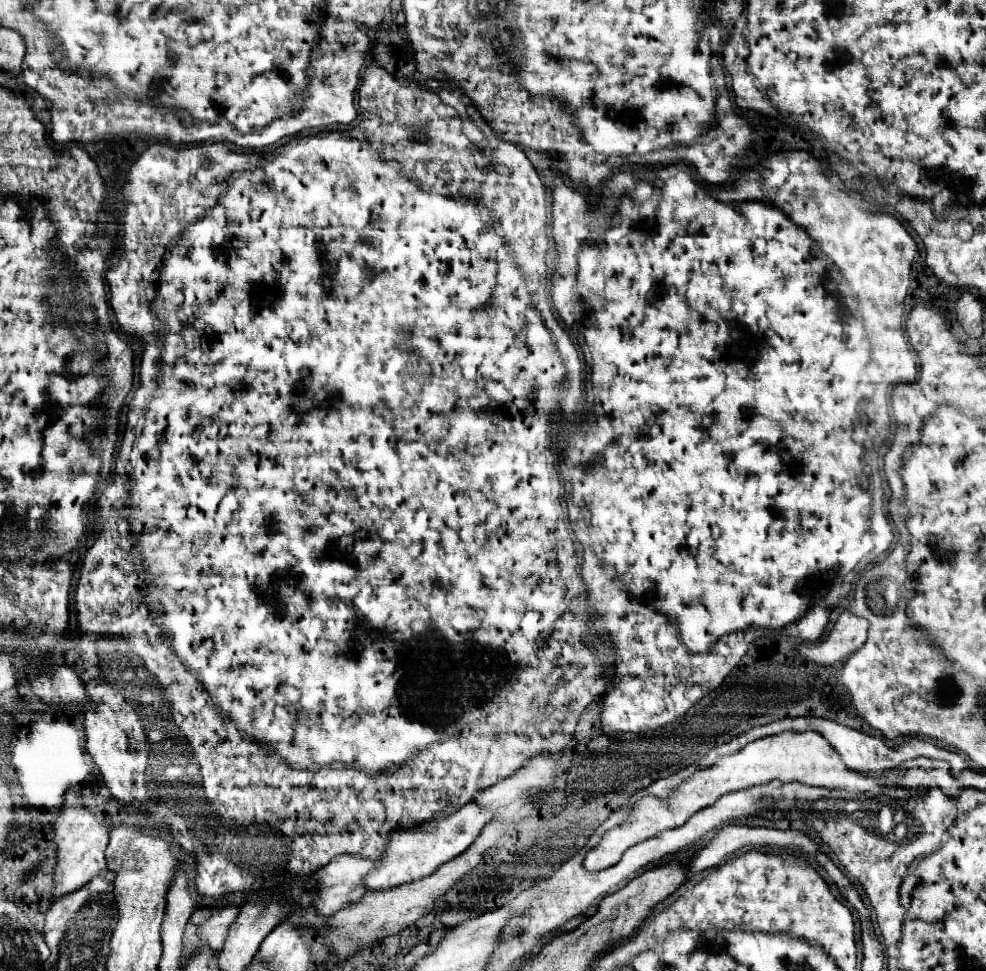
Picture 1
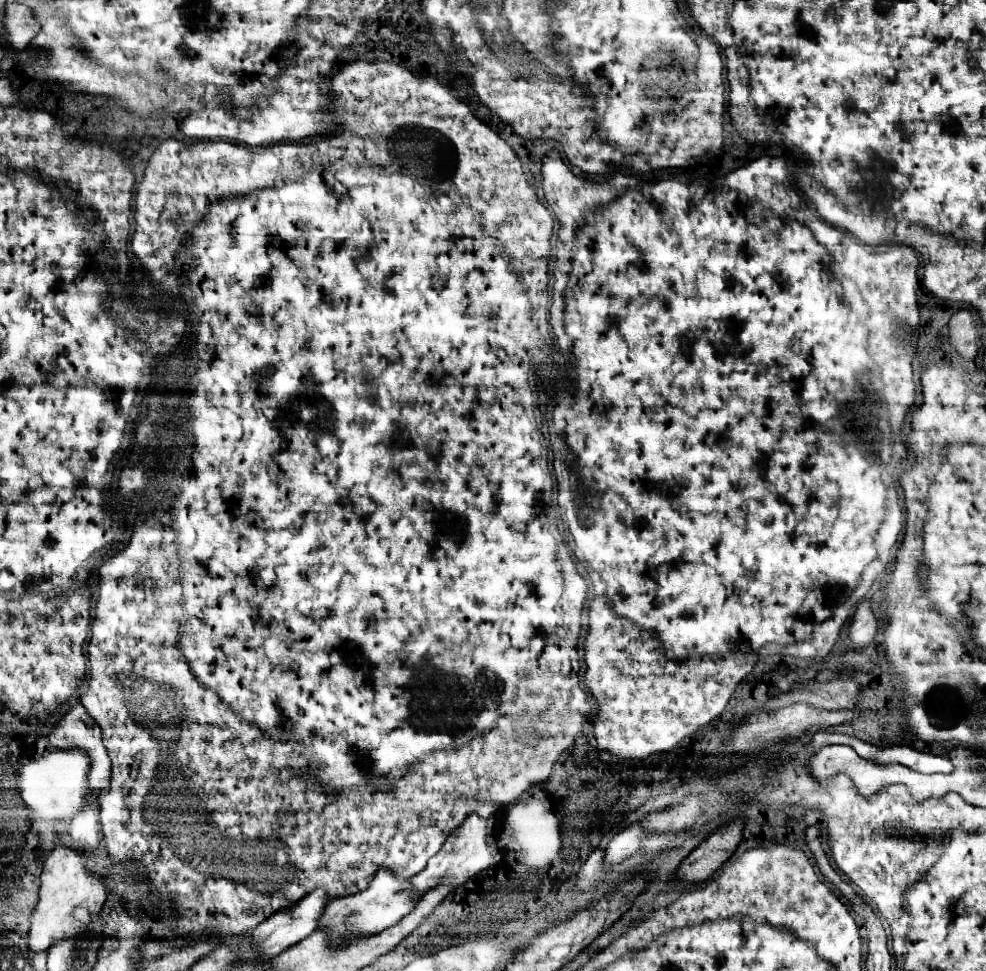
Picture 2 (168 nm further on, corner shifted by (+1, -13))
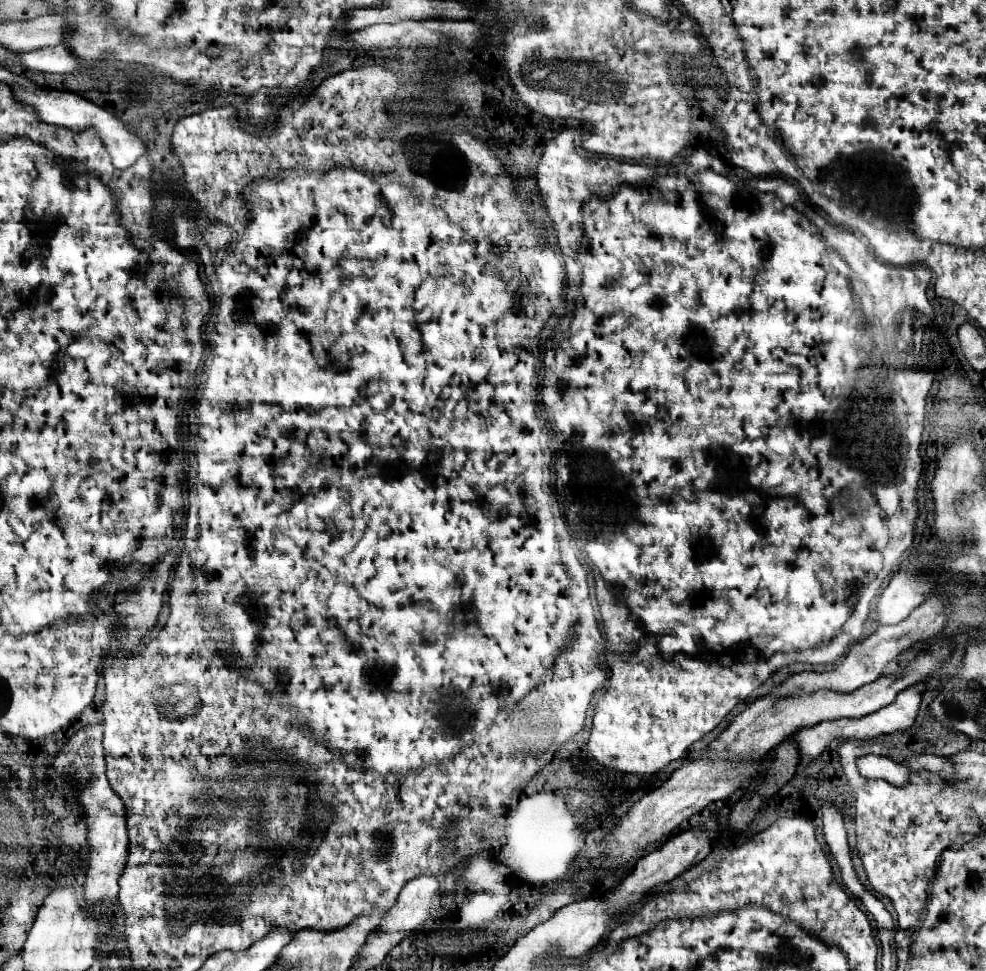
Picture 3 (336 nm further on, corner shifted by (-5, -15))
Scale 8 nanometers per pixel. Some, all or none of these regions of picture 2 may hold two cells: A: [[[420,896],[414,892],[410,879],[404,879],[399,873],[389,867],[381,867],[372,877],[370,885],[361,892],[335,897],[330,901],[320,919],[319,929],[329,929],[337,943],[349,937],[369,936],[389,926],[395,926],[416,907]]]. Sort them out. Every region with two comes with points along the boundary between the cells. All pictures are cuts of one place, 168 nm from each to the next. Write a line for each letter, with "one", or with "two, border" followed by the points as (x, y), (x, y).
A: one

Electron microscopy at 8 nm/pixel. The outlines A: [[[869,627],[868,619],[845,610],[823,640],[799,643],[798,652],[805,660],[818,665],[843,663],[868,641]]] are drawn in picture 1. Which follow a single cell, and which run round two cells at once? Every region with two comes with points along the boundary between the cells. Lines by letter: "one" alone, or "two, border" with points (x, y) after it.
A: one

